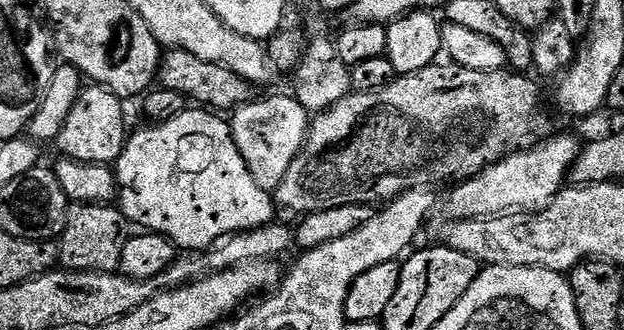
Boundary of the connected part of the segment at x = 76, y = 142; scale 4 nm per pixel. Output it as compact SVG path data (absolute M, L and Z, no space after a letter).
M85 85L70 116L66 116L64 126L54 143L55 149L60 149L59 153L63 157L72 158L75 162L112 166L118 156L122 156L124 143L130 134L130 130L124 127L124 106L122 99L105 86Z

